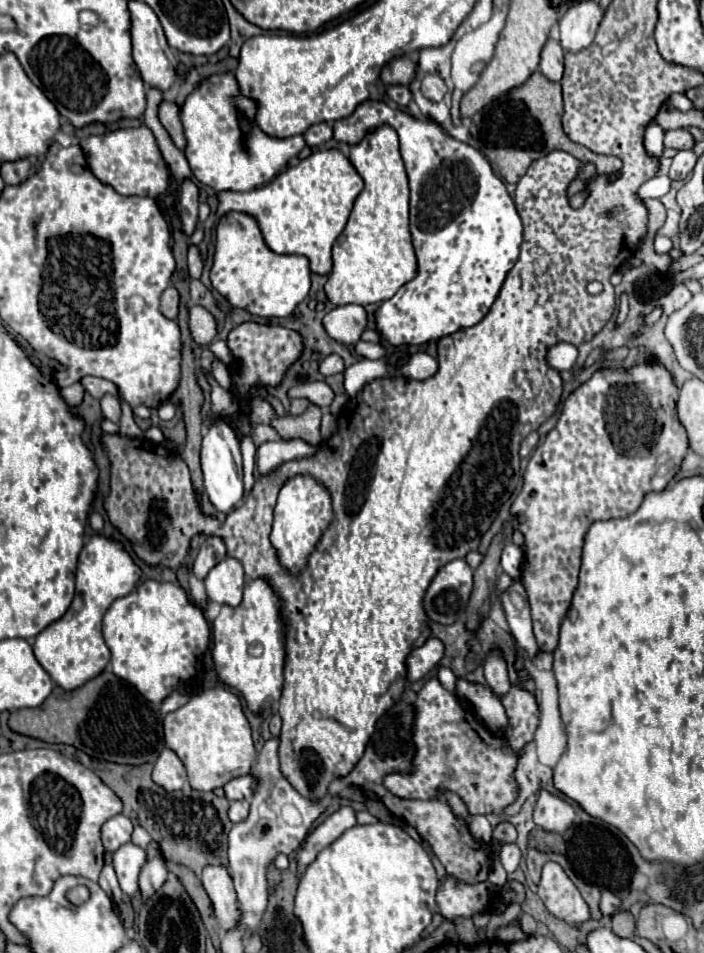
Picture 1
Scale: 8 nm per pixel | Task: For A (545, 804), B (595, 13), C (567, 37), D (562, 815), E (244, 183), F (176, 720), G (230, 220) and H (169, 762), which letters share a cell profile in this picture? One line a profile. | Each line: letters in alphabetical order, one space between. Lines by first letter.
A D
B C
E
F
G
H

